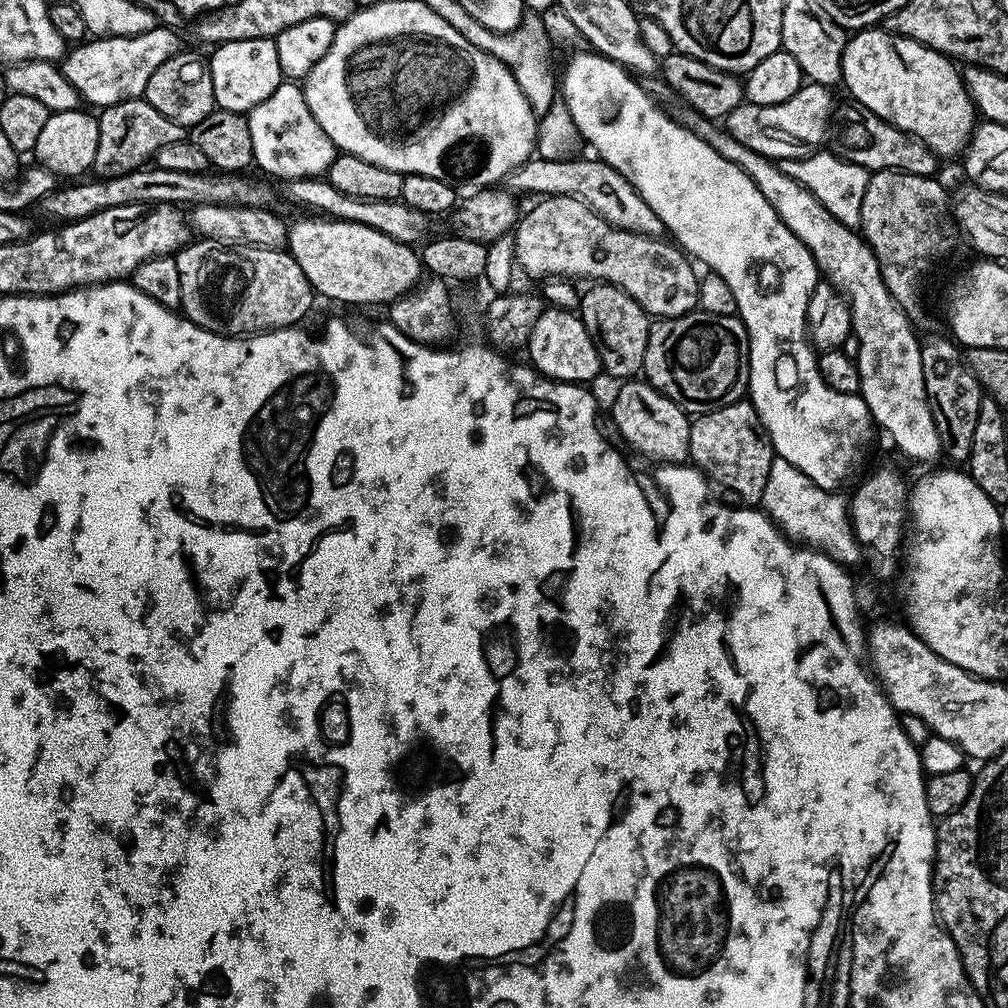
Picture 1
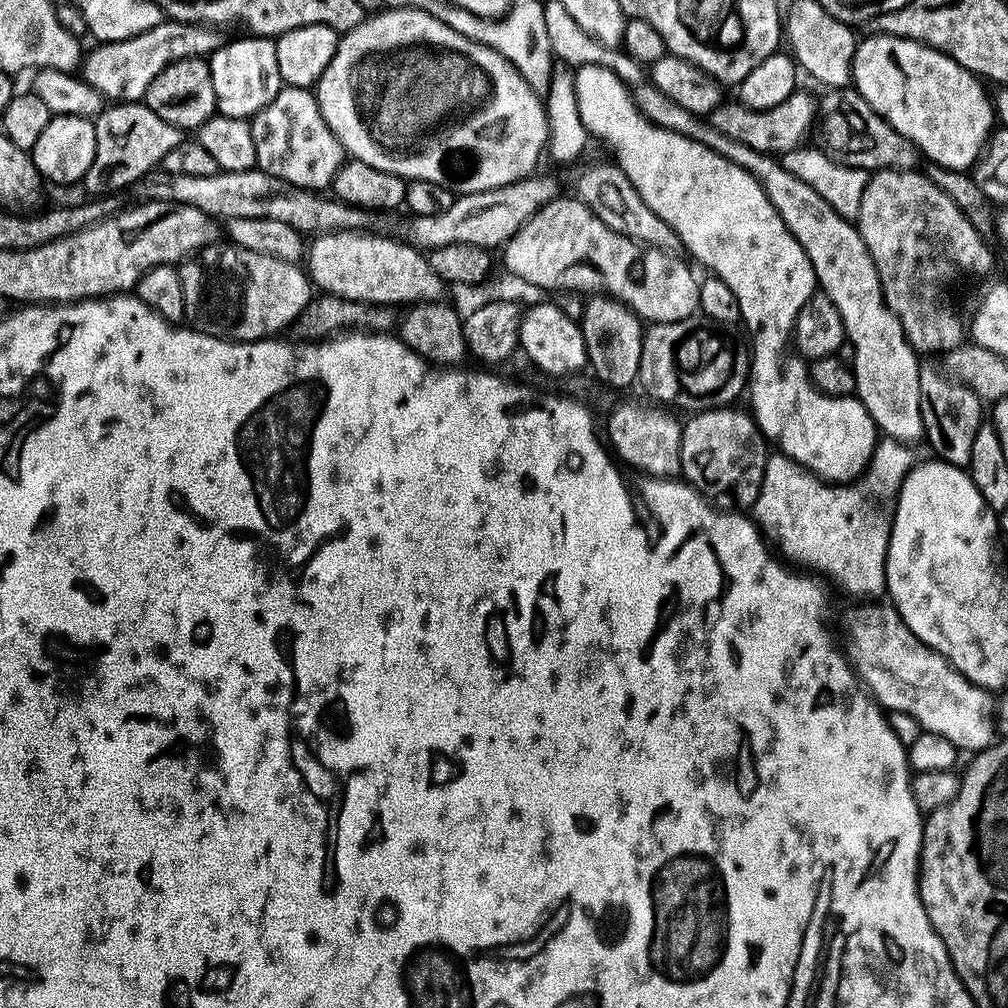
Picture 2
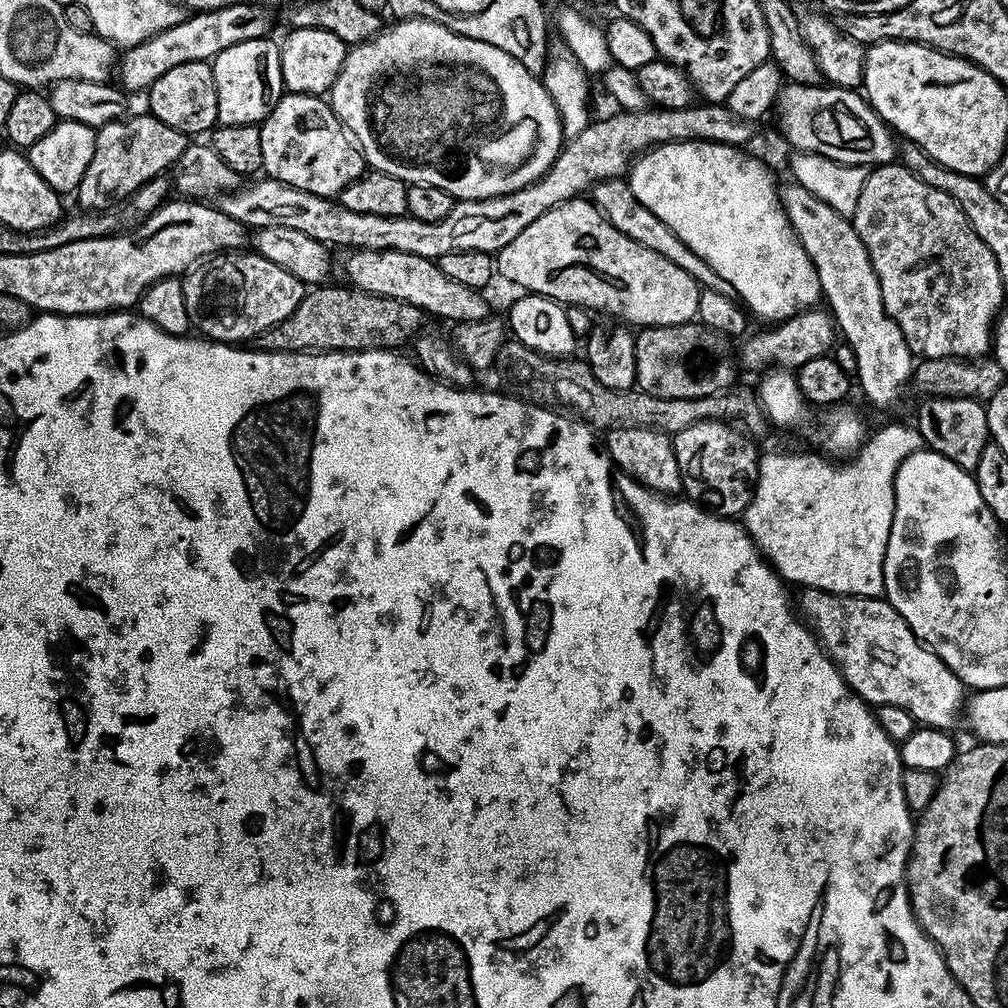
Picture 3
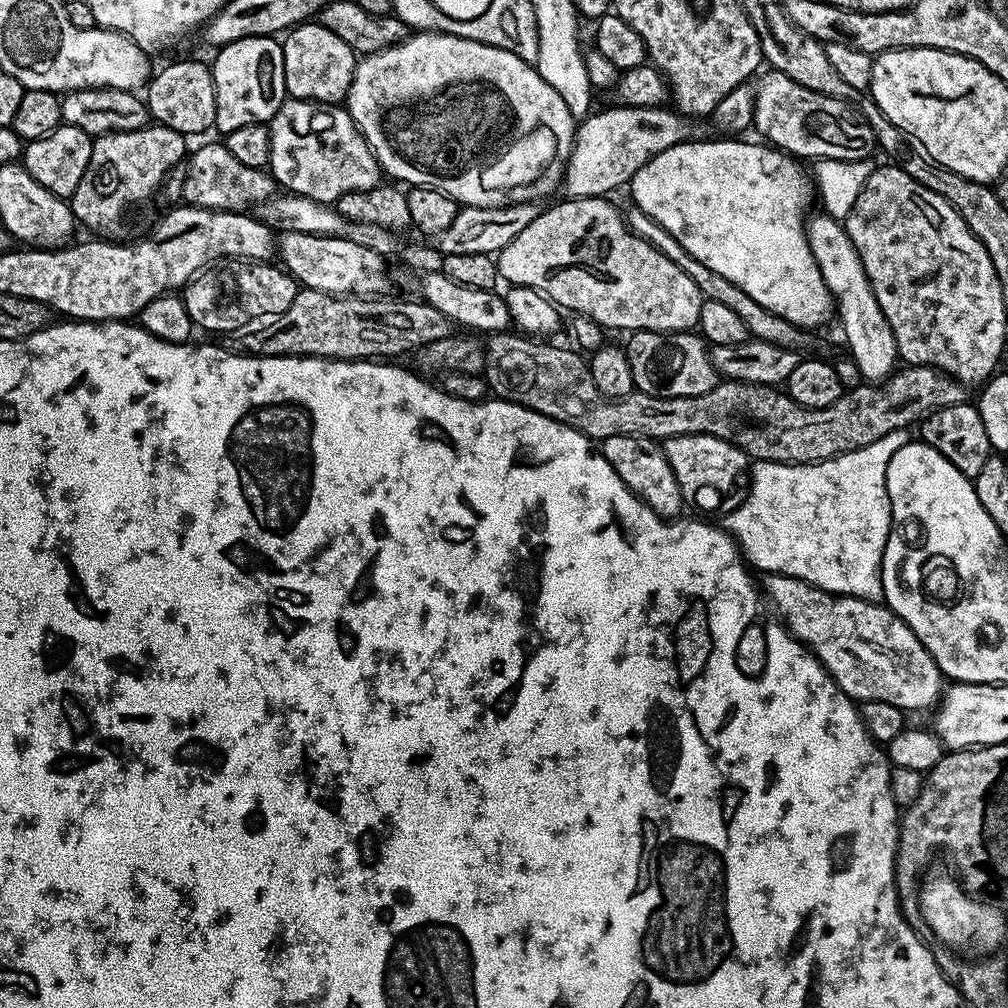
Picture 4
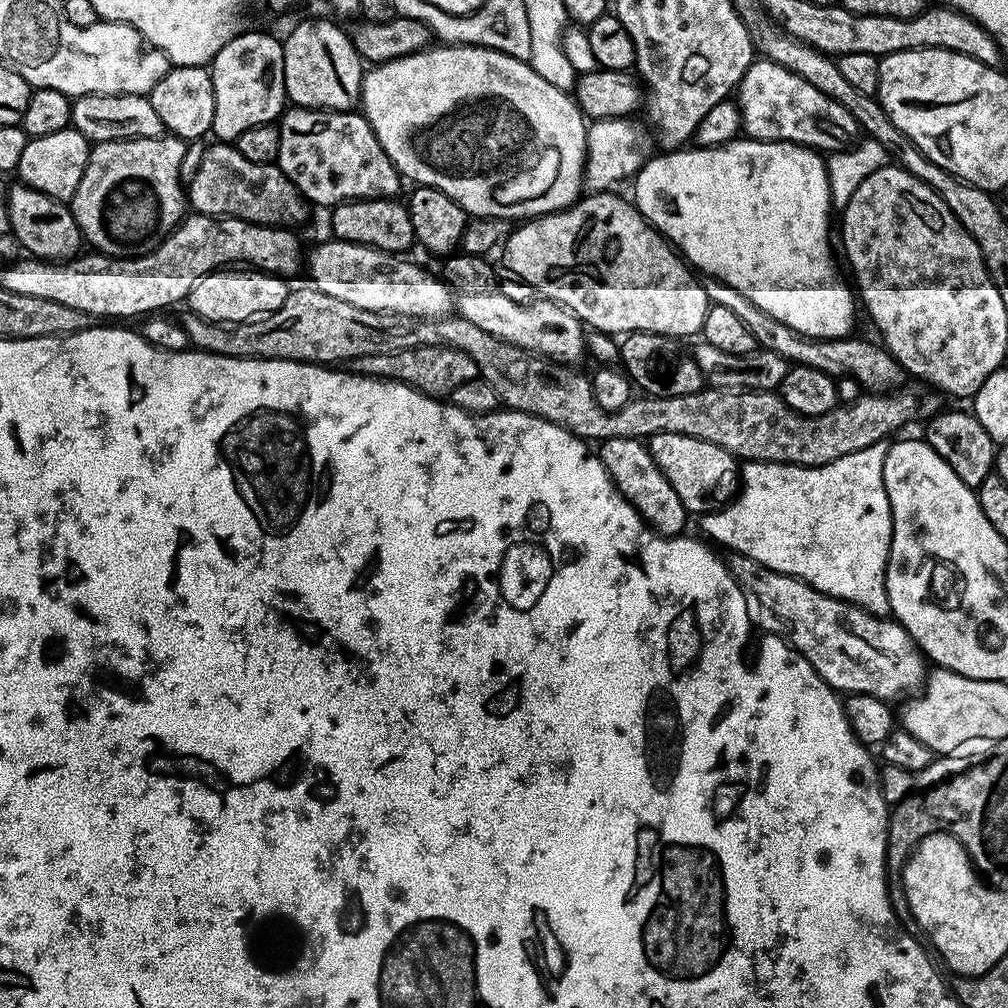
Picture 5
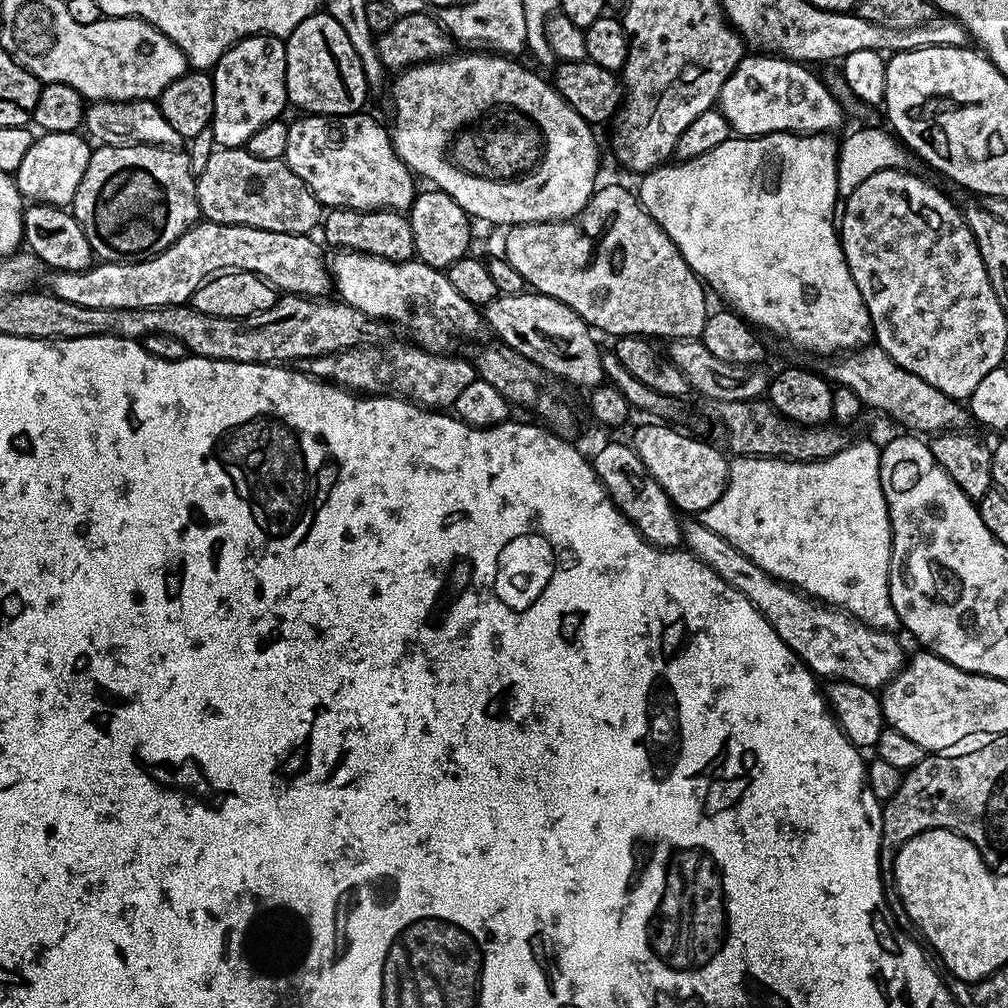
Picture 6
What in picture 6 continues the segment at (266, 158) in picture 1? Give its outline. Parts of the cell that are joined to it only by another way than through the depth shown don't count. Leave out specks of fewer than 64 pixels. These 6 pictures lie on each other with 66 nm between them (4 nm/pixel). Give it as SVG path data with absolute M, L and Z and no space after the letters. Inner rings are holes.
M301 115L301 120L288 124L283 161L306 182L325 209L391 208L393 212L404 212L416 199L418 184L414 173L398 158L389 129L374 117L364 115Z

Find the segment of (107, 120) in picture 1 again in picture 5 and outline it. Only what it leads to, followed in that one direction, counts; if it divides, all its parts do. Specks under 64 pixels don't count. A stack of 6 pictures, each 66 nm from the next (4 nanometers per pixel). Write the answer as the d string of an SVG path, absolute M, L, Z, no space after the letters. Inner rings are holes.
M165 134L154 138L111 140L91 145L86 170L78 190L74 190L70 207L78 222L80 235L89 249L105 256L144 256L153 252L186 215L186 188L179 178L179 166L186 154L187 143L179 136Z

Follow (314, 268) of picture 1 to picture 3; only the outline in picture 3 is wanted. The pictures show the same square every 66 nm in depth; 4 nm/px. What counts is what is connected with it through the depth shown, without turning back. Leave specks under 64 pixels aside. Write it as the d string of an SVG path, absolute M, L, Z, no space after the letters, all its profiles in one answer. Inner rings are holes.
M357 248L347 253L344 260L344 276L351 287L375 296L398 298L418 306L429 317L441 316L451 322L478 320L489 315L490 307L480 290L462 286L454 278L446 278L435 260L427 260L414 254L402 254L398 250L370 250Z

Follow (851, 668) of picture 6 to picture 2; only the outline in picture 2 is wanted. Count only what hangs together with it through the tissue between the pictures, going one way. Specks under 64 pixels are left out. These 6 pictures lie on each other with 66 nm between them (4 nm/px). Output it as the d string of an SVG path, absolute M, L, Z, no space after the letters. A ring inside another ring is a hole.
M864 602L861 608L856 608L848 616L848 648L846 647L846 655L856 673L860 677L865 689L874 697L877 704L889 713L905 712L910 714L920 724L921 729L925 732L933 732L934 734L942 734L942 738L950 738L950 742L954 742L957 750L968 751L968 754L983 752L988 748L998 736L998 704L994 699L993 693L986 688L978 688L975 684L971 684L969 680L963 676L958 669L952 667L944 657L937 654L932 648L927 648L920 639L910 631L906 626L906 622L896 613L895 607L889 606L884 602Z

